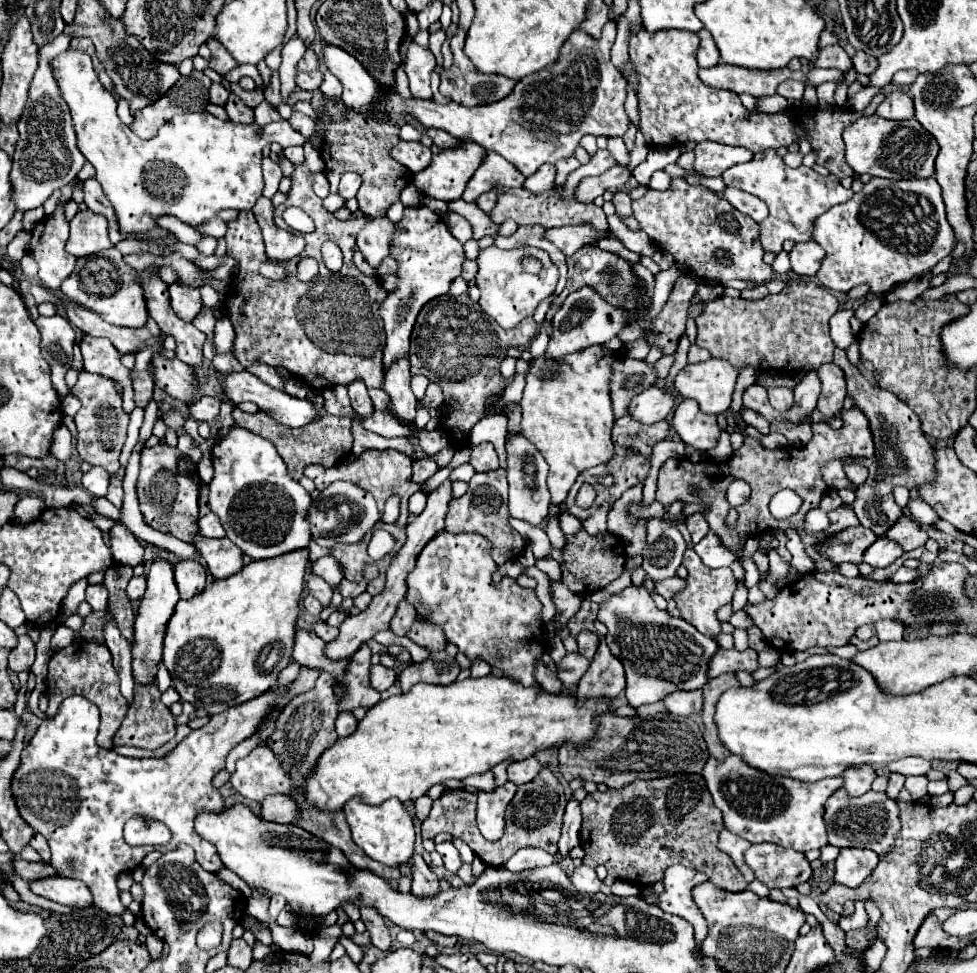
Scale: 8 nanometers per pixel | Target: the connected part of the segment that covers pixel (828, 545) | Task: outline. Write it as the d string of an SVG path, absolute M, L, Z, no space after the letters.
M864 526L856 528L846 528L830 538L826 538L820 544L820 552L832 562L832 564L842 564L842 562L852 562L860 564L864 550L876 542L876 534Z

